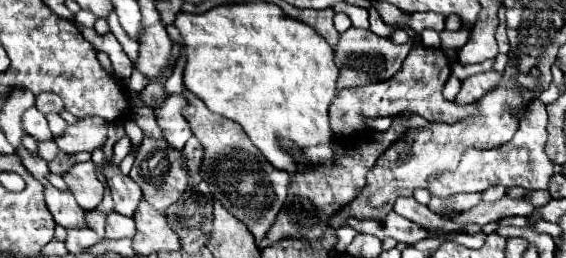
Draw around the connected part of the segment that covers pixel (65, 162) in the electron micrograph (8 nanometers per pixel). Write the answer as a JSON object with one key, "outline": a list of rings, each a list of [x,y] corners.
{"outline":[[[60,152],[58,160],[54,160],[54,164],[48,164],[48,166],[50,166],[50,172],[64,176],[76,162],[86,162],[86,160],[90,160],[88,152],[80,152],[80,154],[72,154],[72,156]]]}

